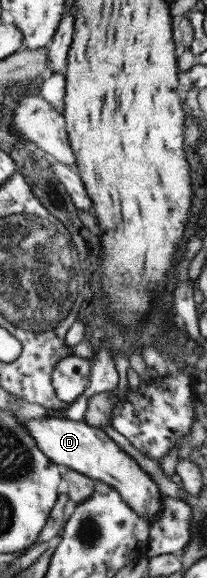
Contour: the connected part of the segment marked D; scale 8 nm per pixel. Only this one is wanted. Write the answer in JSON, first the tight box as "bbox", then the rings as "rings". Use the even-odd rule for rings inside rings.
{"bbox":[21,418,160,528],"rings":[[[61,418],[21,420],[23,430],[32,436],[36,448],[40,449],[55,465],[62,464],[93,481],[108,484],[121,495],[122,501],[148,521],[148,528],[158,519],[160,506],[159,490],[128,454],[122,451],[101,429],[82,422]]]}

